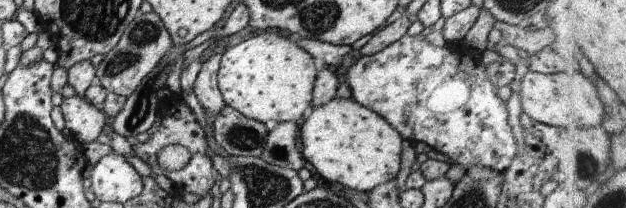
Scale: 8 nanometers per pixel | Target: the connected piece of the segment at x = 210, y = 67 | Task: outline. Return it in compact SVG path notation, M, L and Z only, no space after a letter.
M215 54L204 62L193 85L193 91L198 101L212 115L218 115L220 109L224 109L224 105L226 105L218 83L221 59L222 55Z

